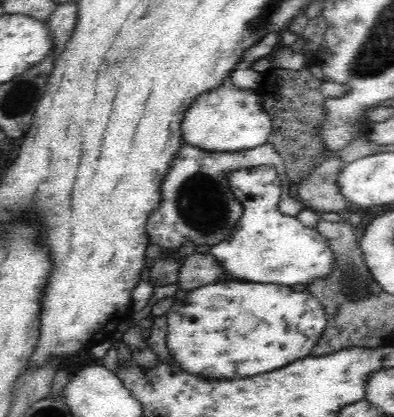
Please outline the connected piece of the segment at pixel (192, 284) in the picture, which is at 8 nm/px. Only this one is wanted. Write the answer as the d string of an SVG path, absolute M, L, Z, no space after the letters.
M189 255L185 261L180 264L178 285L180 289L190 292L203 287L203 285L211 285L211 283L219 283L219 281L227 281L226 271L221 267L218 259L213 255Z

